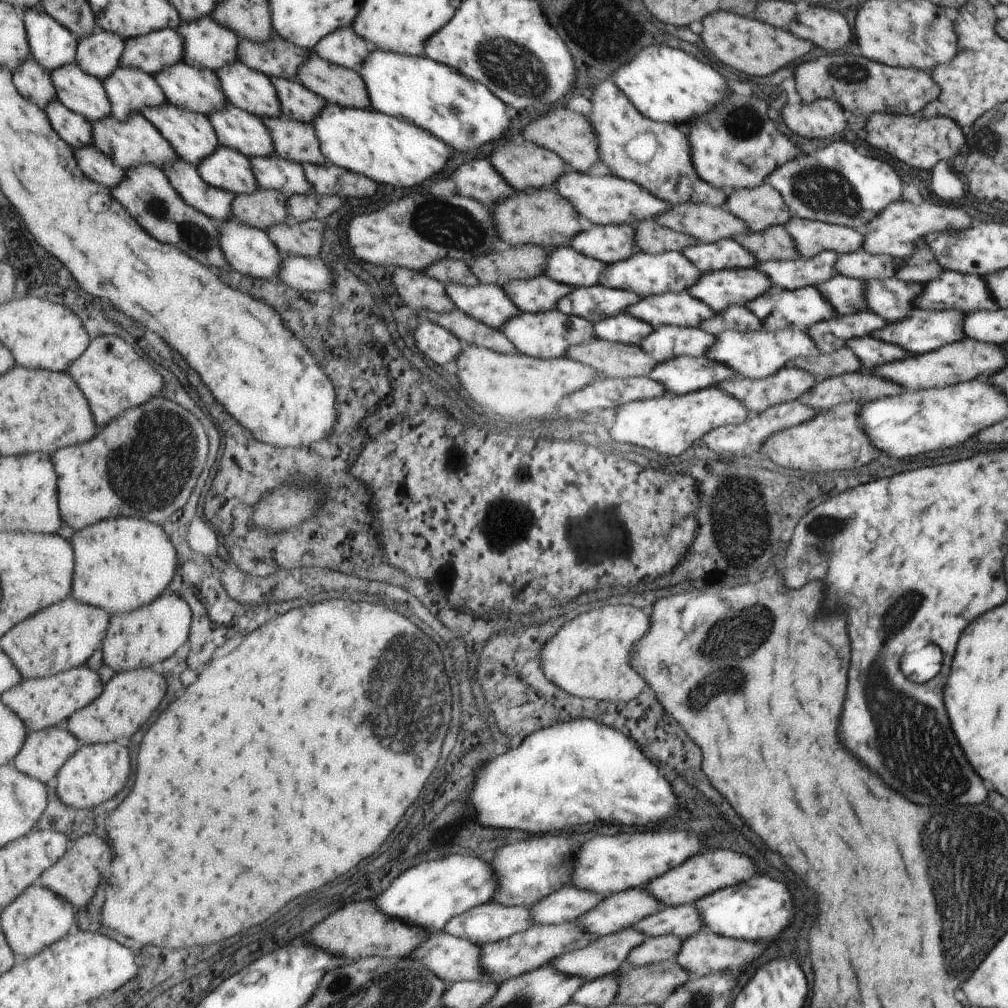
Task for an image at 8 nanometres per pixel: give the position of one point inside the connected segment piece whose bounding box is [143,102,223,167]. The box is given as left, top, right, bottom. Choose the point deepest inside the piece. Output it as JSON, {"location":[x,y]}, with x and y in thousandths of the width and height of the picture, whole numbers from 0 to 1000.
{"location":[192,135]}

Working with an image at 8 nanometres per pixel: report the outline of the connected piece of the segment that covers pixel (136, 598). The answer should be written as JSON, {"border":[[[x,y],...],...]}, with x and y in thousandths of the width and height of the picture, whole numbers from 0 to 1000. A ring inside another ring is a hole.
{"border":[[[127,512],[110,514],[91,522],[91,526],[79,526],[73,536],[75,548],[75,581],[72,591],[79,597],[106,605],[111,611],[131,609],[135,604],[149,601],[154,595],[167,587],[178,568],[179,555],[170,531],[159,520],[149,516],[139,518],[139,514]]]}

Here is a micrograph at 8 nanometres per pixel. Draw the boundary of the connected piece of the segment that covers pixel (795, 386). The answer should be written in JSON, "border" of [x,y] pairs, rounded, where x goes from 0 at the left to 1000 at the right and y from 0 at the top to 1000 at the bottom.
{"border":[[[782,361],[778,365],[774,365],[772,371],[762,373],[758,377],[744,376],[731,371],[725,378],[718,378],[711,384],[739,400],[742,408],[749,412],[760,410],[762,406],[768,406],[770,402],[777,402],[778,399],[797,396],[809,385],[810,378],[809,372],[804,371],[801,367]]]}

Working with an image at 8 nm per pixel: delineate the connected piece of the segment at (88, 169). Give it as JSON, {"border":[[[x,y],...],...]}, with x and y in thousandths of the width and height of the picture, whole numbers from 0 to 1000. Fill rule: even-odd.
{"border":[[[97,145],[76,150],[76,157],[79,157],[79,165],[83,165],[83,171],[89,177],[95,177],[105,185],[117,185],[127,177],[126,169]]]}

